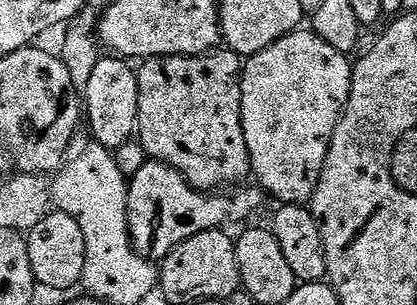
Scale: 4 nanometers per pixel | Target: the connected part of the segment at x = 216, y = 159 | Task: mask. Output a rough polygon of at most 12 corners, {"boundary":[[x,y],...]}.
{"boundary":[[152,56],[137,142],[199,192],[251,175],[243,57]]}

